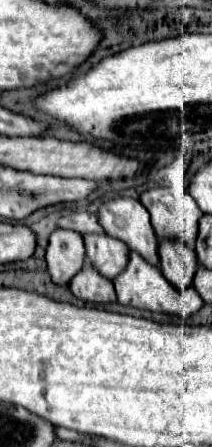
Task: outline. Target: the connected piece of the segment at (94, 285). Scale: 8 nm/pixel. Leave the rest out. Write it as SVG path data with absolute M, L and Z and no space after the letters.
M85 265L81 273L77 273L69 283L71 293L85 303L115 303L113 283L101 277L93 265Z

